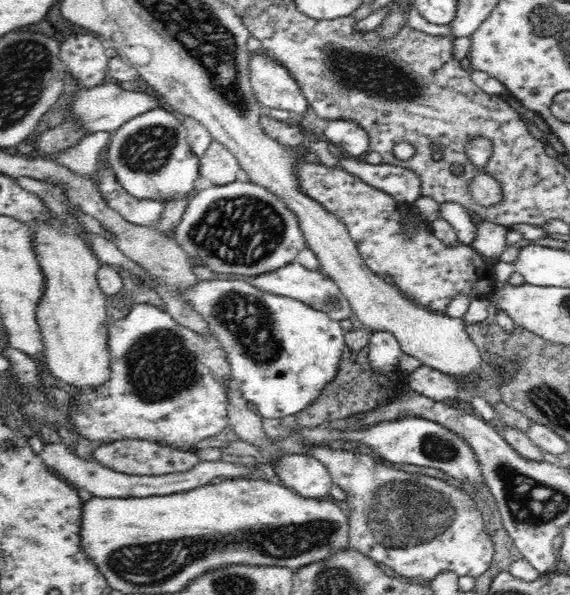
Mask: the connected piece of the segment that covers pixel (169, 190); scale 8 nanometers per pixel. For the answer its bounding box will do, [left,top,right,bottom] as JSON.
[108,108,199,201]

